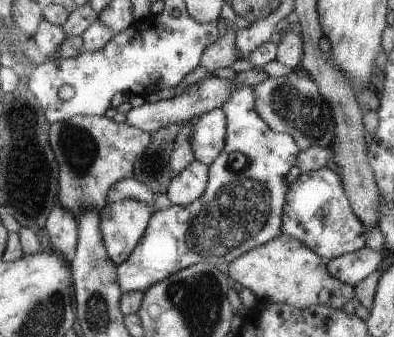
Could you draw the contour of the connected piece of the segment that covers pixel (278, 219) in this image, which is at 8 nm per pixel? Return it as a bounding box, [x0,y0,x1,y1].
[118,85,299,295]

